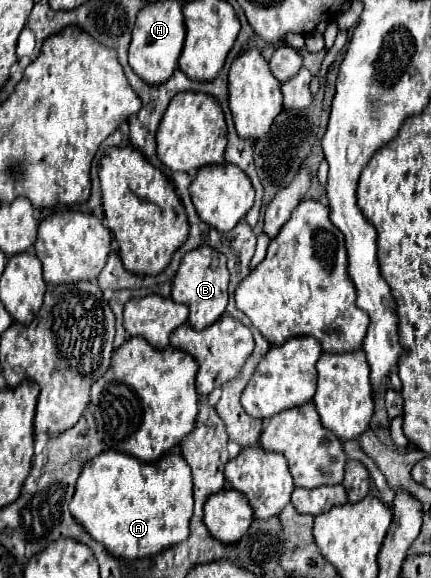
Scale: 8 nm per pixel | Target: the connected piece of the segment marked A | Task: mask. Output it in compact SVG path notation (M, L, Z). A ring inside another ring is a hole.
M106 451L88 461L76 481L76 491L70 501L70 513L92 539L102 543L116 559L142 559L156 555L188 537L188 521L192 517L192 473L180 453L168 453L156 463L144 463L120 451Z

